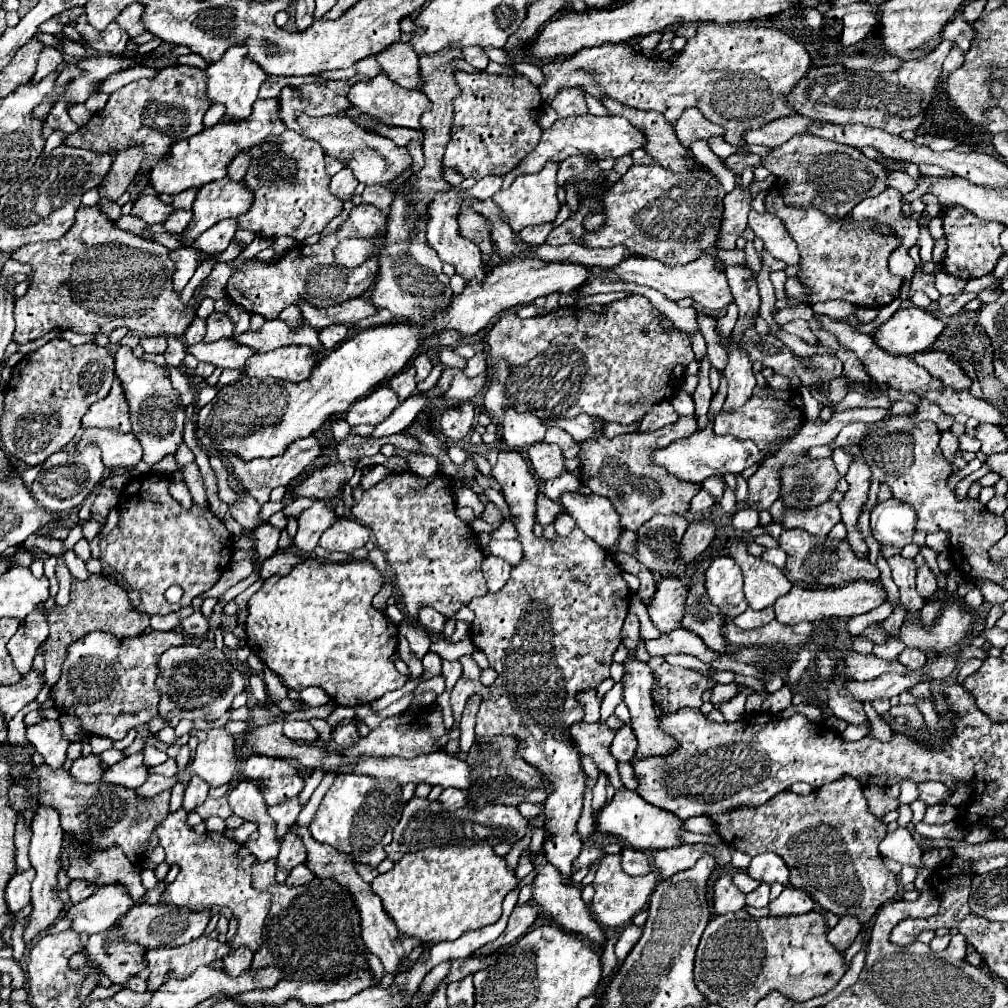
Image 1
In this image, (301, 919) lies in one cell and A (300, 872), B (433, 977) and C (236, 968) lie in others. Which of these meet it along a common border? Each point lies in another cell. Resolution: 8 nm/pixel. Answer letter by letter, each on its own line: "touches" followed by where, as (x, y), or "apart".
A: touches (299, 885)
B: apart
C: touches (251, 961)

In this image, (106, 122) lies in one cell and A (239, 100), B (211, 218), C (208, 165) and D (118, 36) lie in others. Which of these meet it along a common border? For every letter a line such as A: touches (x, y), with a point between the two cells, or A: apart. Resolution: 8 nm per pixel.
A: touches (205, 87)
B: apart
C: touches (171, 145)
D: apart

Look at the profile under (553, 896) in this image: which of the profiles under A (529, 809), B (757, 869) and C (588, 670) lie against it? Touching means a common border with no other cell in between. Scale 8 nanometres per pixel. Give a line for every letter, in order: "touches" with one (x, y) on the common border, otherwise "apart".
A: apart
B: apart
C: touches (556, 869)

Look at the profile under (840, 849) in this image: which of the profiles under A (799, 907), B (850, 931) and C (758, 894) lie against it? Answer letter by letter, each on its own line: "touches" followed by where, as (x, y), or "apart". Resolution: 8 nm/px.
A: touches (805, 892)
B: touches (852, 915)
C: apart

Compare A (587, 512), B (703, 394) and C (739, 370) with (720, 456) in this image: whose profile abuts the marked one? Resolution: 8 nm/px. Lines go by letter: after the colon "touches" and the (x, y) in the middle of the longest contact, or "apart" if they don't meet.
A: apart
B: touches (707, 413)
C: touches (727, 388)

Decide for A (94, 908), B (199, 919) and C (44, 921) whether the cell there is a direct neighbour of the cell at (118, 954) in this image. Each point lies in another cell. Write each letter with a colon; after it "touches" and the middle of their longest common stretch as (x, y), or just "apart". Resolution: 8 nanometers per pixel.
A: touches (98, 932)
B: touches (124, 940)
C: apart

